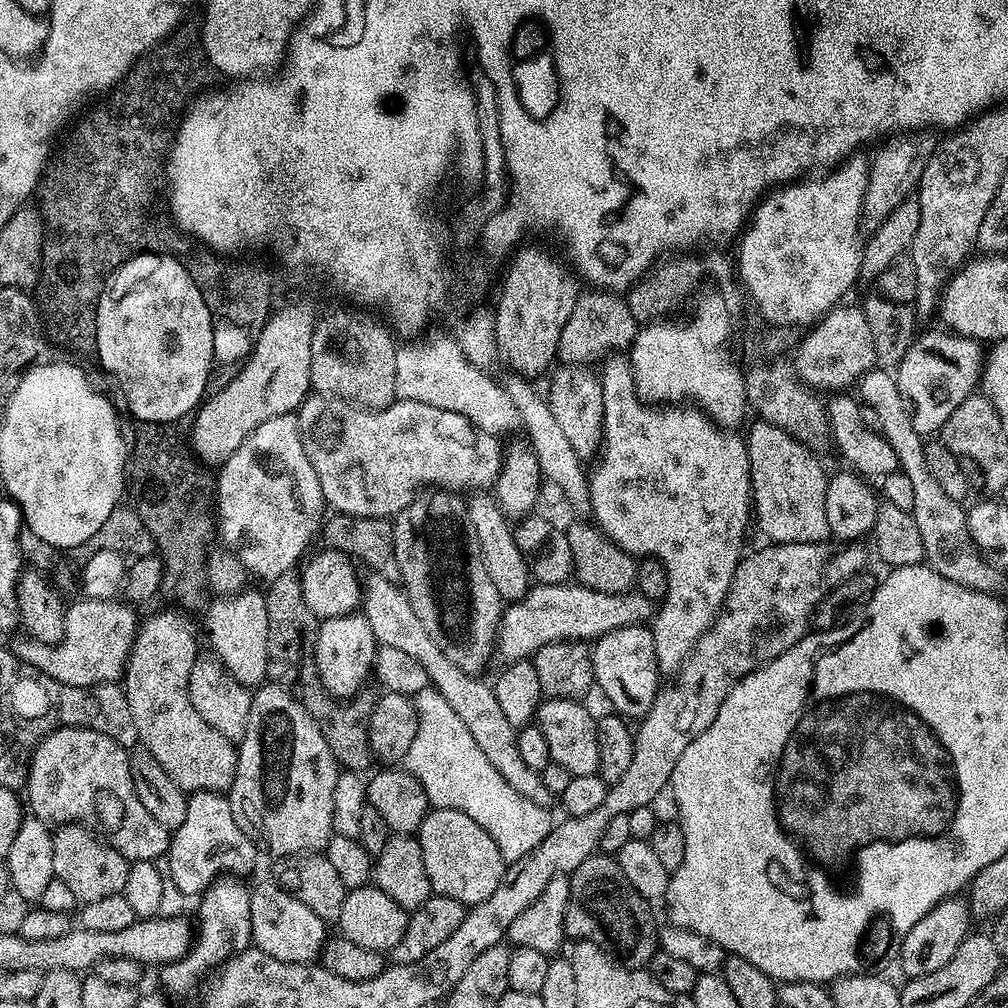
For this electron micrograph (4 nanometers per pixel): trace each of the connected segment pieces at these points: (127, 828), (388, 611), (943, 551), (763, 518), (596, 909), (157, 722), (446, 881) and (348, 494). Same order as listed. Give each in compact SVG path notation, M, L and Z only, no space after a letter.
M62 726L58 731L49 734L34 749L32 759L28 762L27 792L27 807L30 812L30 807L32 807L31 815L43 824L59 826L83 822L85 825L95 826L107 837L112 848L118 850L118 854L122 854L130 862L138 860L155 862L160 857L167 857L169 829L158 826L158 822L154 822L154 817L146 811L146 806L138 802L138 794L134 790L134 778L130 774L128 752L118 742L108 738L106 734L75 726Z
M384 576L367 577L366 587L362 592L362 614L370 622L370 630L374 630L374 638L377 645L387 646L394 650L402 650L402 654L410 654L426 670L431 687L450 702L454 714L462 718L466 730L470 730L470 738L478 742L478 747L486 758L490 758L490 766L518 790L530 802L545 806L553 803L554 797L550 790L542 782L539 772L530 770L526 762L522 762L522 754L518 754L516 745L517 729L506 719L506 714L502 714L502 709L498 707L495 687L488 684L479 675L471 672L464 672L442 650L438 650L438 642L430 638L430 633L426 626L422 626L422 621L418 619L418 614L414 614L414 606L410 606L408 595L404 593L403 587L399 583L391 584Z
M879 366L872 369L858 380L859 399L867 408L878 414L879 432L887 438L890 446L894 446L894 454L900 463L899 471L910 478L914 489L914 506L911 513L914 522L918 522L918 535L922 537L924 558L929 568L933 568L942 578L950 578L950 582L958 582L979 592L999 593L1004 584L1005 573L996 568L979 552L976 543L970 538L968 529L968 513L965 505L959 500L948 497L942 486L930 474L930 465L926 463L925 437L914 428L908 404L899 393L895 375L887 368Z
M757 419L755 423L756 425L746 432L755 527L756 524L760 527L765 541L774 544L828 540L830 533L826 522L826 486L829 473L824 472L823 466L820 465L821 457L777 424L767 424L761 419Z
M593 854L570 874L570 902L566 906L564 934L573 941L594 942L594 946L607 952L624 967L640 970L649 964L658 950L658 923L652 917L652 908L653 905L644 900L630 882L626 882L626 874L622 874L615 858L608 854Z
M171 610L172 612L156 612L148 621L139 625L136 633L136 641L132 647L132 653L128 655L128 664L124 667L122 677L122 689L126 696L126 702L129 703L131 717L134 718L135 729L139 736L139 743L146 750L150 750L150 754L154 754L154 759L161 764L162 770L166 770L166 774L170 774L170 778L174 778L174 782L186 794L193 792L219 792L227 793L234 782L234 774L238 771L236 767L236 758L238 755L237 745L230 738L226 738L226 734L218 734L218 730L214 730L214 726L210 726L210 722L206 722L206 718L202 718L202 714L198 714L198 710L194 710L194 702L190 702L190 670L194 670L194 662L198 655L196 649L196 628L198 632L198 624L191 620L189 613L184 610Z
M432 808L422 822L418 839L422 846L422 862L426 862L426 874L435 895L454 898L454 902L471 906L486 902L486 898L498 890L506 862L494 838L490 838L474 818L462 814L462 810Z
M312 394L300 405L298 419L302 444L321 482L325 505L346 516L394 518L429 486L457 494L488 490L495 485L504 468L505 445L501 437L480 430L460 413L440 410L425 402L397 399L390 406L374 409L361 408L335 394Z

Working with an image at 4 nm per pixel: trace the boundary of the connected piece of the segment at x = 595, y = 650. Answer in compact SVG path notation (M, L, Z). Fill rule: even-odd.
M631 624L599 637L591 645L592 679L595 687L625 718L642 718L652 709L662 687L662 673L654 654L654 638L648 626Z

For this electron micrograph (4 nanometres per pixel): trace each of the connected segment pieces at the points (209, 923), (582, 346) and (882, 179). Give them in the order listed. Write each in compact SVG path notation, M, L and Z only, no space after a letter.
M226 876L213 882L199 897L200 921L195 921L194 924L191 950L182 958L159 969L160 984L169 997L190 995L208 971L211 973L219 969L225 962L252 944L252 923L250 922L252 893L249 885L246 886L244 883L243 879Z
M588 290L576 300L574 311L562 329L562 338L558 338L556 355L564 364L596 366L613 354L631 349L637 331L638 322L630 314L623 295L611 290Z
M921 130L911 134L897 134L884 144L870 160L868 172L868 186L864 195L863 219L875 226L882 223L890 210L898 206L903 200L909 199L919 189L922 170L926 170L926 162L936 153L937 137L932 137L928 130Z

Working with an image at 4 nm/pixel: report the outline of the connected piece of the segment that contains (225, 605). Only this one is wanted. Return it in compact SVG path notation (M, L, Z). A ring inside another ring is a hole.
M245 590L213 599L203 613L202 628L208 631L211 651L249 690L268 680L268 619L264 592Z

